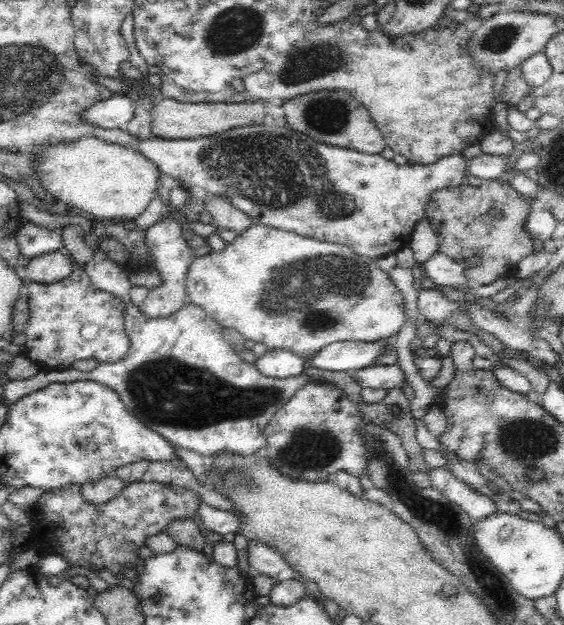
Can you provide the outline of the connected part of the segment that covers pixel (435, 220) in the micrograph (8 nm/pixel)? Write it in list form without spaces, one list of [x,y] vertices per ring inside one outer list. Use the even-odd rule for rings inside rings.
[[[484,180],[478,187],[461,184],[431,193],[425,218],[437,235],[438,251],[463,265],[473,257],[480,257],[481,263],[475,267],[466,266],[464,275],[472,285],[489,285],[499,278],[513,276],[518,269],[518,263],[534,252],[533,243],[525,230],[525,225],[530,211],[536,206],[534,199],[517,194],[509,181]]]

